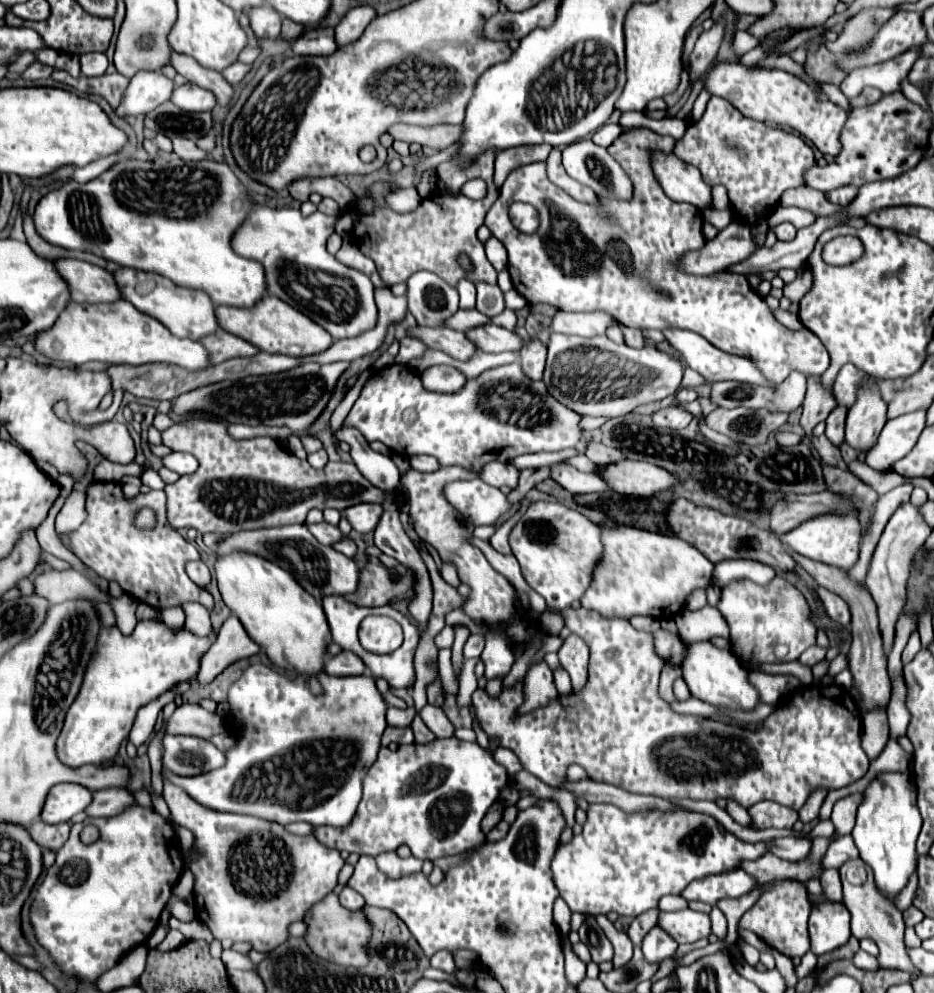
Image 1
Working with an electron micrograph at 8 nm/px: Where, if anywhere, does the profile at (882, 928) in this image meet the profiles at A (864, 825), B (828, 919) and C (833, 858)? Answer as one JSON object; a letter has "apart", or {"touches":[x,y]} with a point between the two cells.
{"A":{"touches":[874,881]},"B":{"touches":[850,917]},"C":{"touches":[847,860]}}

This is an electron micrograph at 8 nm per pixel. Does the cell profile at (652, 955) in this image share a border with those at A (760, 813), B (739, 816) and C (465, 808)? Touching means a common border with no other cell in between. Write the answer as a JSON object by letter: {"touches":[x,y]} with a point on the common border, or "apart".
{"A":"apart","B":"apart","C":"apart"}

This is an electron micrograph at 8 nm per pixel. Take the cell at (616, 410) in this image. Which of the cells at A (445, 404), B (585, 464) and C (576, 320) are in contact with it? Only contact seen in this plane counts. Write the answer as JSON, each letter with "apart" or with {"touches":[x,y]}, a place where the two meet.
{"A":{"touches":[560,401]},"B":"apart","C":{"touches":[573,334]}}

